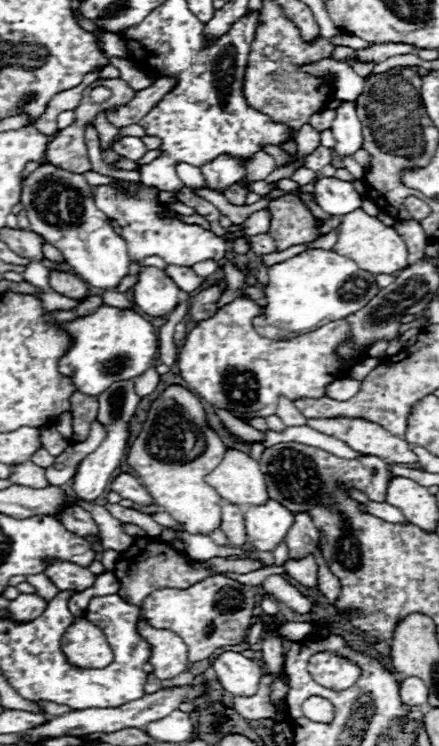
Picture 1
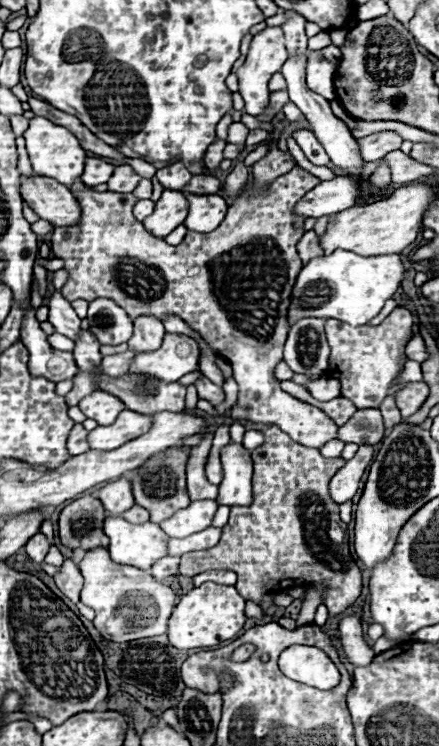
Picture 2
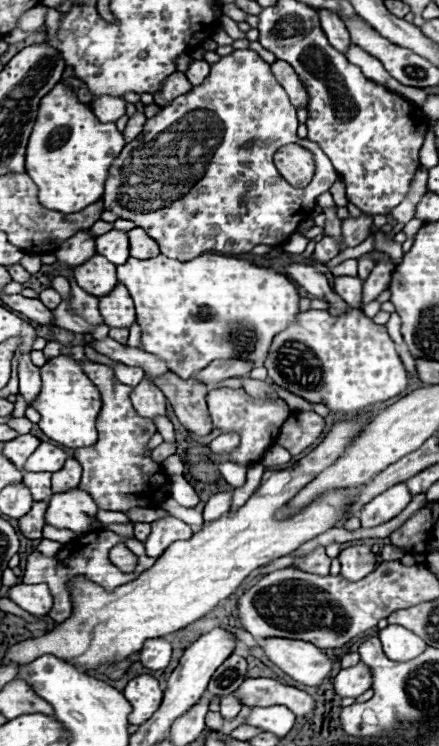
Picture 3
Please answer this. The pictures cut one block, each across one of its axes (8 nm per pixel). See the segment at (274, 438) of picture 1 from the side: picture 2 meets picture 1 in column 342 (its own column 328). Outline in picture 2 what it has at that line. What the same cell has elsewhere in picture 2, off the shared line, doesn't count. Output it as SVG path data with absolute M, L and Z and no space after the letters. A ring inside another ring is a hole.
M330 440L326 446L320 448L320 452L326 458L340 458L342 456L342 450L344 450L344 444L346 442L342 442L342 440Z

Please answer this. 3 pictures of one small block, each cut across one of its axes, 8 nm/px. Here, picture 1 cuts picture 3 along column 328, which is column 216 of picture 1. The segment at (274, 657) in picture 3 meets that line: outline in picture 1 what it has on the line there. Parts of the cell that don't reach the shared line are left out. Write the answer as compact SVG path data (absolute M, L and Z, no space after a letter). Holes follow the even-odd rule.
M222 652L212 666L222 688L234 696L254 696L264 676L264 670L254 660L238 652Z

